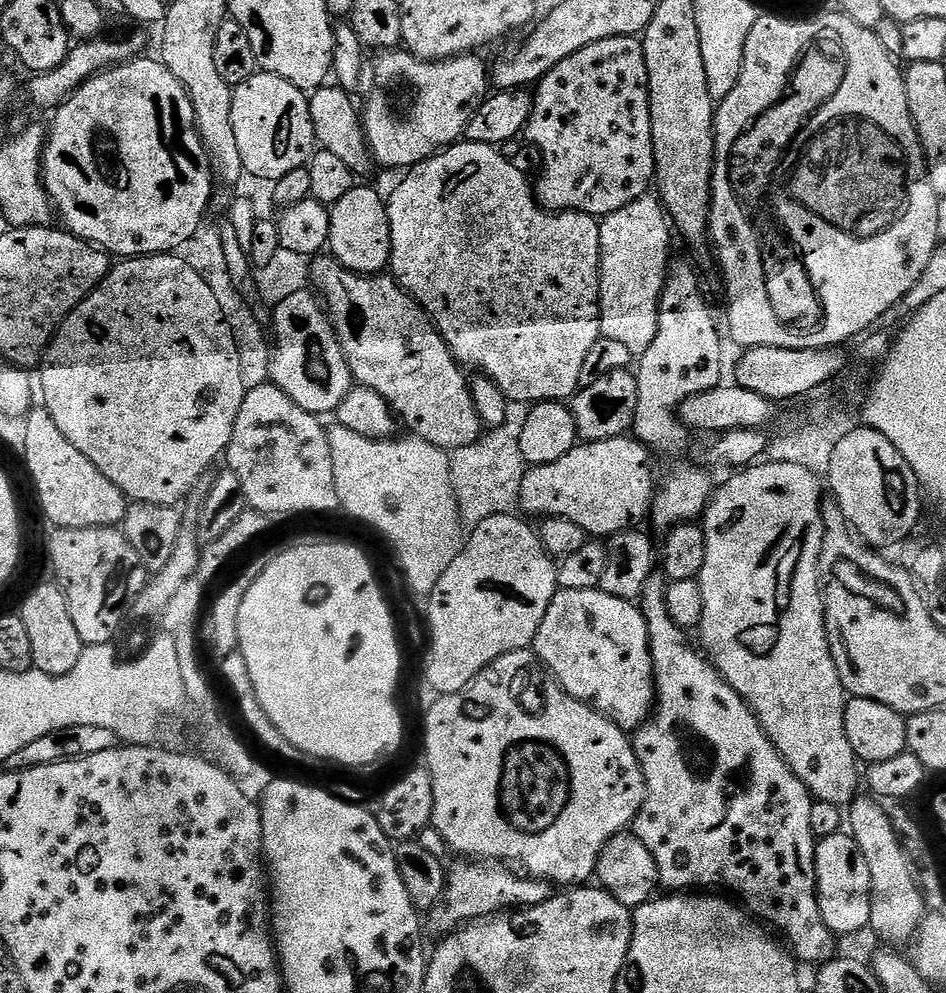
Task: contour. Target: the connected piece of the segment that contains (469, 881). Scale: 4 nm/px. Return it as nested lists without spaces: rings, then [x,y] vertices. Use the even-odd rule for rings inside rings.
[[[460,862],[449,867],[444,881],[444,893],[440,901],[427,913],[426,924],[439,934],[455,932],[457,928],[503,913],[505,910],[533,908],[535,904],[546,902],[550,888],[543,880],[529,878],[527,875],[515,876],[507,872],[507,867],[492,862]]]

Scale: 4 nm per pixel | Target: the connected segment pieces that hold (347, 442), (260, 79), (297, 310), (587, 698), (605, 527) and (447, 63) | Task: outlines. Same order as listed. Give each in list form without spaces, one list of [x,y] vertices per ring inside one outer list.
[[[333,423],[328,428],[328,432],[332,436],[337,481],[342,482],[341,496],[344,497],[344,502],[356,515],[371,520],[372,524],[379,525],[379,528],[392,537],[392,543],[400,549],[404,567],[411,577],[413,591],[416,594],[432,592],[438,578],[442,578],[446,566],[450,566],[458,553],[455,549],[455,541],[456,519],[459,517],[459,512],[455,498],[449,492],[449,453],[411,434],[405,435],[405,440],[361,439],[360,434],[354,434],[354,430],[346,430],[346,426],[337,423]]]
[[[257,71],[249,80],[233,87],[232,98],[235,140],[238,141],[242,166],[249,177],[252,175],[260,180],[275,182],[290,174],[290,170],[298,170],[307,165],[313,152],[317,151],[318,145],[314,134],[314,122],[310,122],[308,96],[301,88],[286,82],[286,78]]]
[[[305,290],[291,294],[290,297],[275,305],[274,312],[276,313],[272,316],[272,328],[270,326],[270,336],[274,341],[271,345],[269,366],[271,383],[278,385],[286,394],[290,394],[290,398],[294,398],[294,402],[298,402],[302,410],[317,414],[335,413],[342,398],[346,398],[348,391],[354,387],[354,381],[325,305],[318,299],[315,291]]]
[[[599,588],[560,590],[538,626],[534,651],[553,680],[576,700],[589,704],[625,732],[632,734],[648,719],[654,704],[654,677],[650,638],[643,612],[633,601],[614,598]]]
[[[631,435],[577,443],[570,454],[558,458],[558,462],[529,467],[522,478],[519,507],[529,512],[527,515],[547,518],[557,516],[582,526],[582,530],[592,538],[607,538],[615,532],[629,531],[640,519],[647,517],[652,510],[652,502],[658,491],[658,479],[652,469],[653,453],[645,444]]]
[[[388,50],[376,60],[376,77],[372,80],[372,89],[368,92],[368,101],[362,104],[362,119],[364,122],[364,133],[368,139],[368,149],[372,152],[372,159],[377,165],[380,164],[384,168],[400,168],[399,170],[407,170],[416,164],[423,164],[425,160],[429,160],[438,152],[443,152],[445,148],[457,143],[467,133],[470,118],[474,118],[474,114],[480,108],[480,101],[484,100],[490,94],[490,80],[486,75],[486,64],[479,60],[479,55],[465,54],[462,56],[454,56],[446,60],[423,60],[421,56],[416,56],[413,52],[407,50]]]

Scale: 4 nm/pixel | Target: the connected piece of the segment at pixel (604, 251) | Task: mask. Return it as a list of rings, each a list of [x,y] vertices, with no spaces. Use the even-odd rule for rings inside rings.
[[[656,194],[638,198],[630,202],[630,206],[622,206],[622,210],[600,220],[600,334],[626,346],[634,358],[650,350],[650,342],[654,342],[654,334],[660,329],[660,295],[668,280],[668,247],[672,244],[672,236],[674,240],[668,214]]]

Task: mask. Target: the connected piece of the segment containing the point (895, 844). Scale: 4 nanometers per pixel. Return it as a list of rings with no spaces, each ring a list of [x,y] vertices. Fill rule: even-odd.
[[[857,798],[852,801],[846,820],[850,825],[850,835],[858,842],[870,866],[872,883],[872,905],[870,906],[870,928],[881,936],[888,946],[904,946],[919,933],[920,921],[926,915],[924,894],[920,886],[914,865],[904,850],[898,835],[897,825],[884,813],[885,805],[875,799]],[[876,803],[876,804],[875,804]],[[884,807],[884,808],[883,808]],[[852,824],[852,828],[851,828]]]

